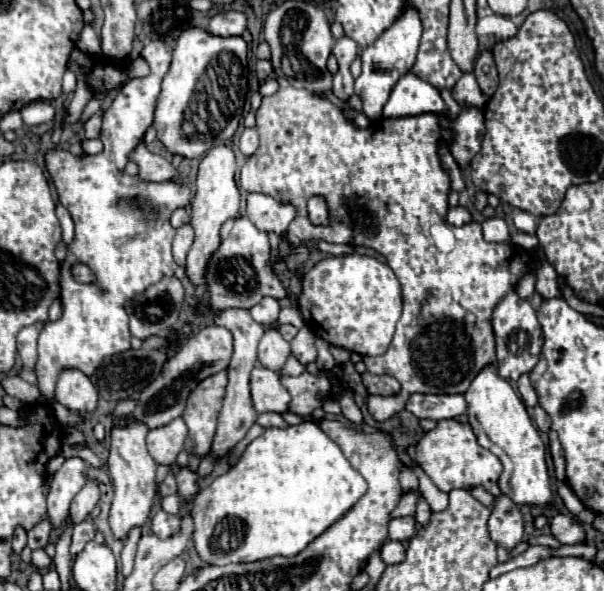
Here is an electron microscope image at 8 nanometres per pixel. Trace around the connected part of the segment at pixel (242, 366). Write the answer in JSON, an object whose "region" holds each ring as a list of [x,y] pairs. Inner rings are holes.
{"region":[[[226,309],[216,313],[214,317],[216,325],[226,327],[232,337],[234,337],[234,355],[228,367],[228,387],[226,387],[226,397],[224,397],[224,405],[222,411],[218,415],[218,429],[212,441],[212,449],[210,455],[214,461],[222,459],[244,435],[246,431],[256,423],[256,411],[252,407],[252,399],[250,399],[250,371],[256,365],[256,349],[258,349],[258,341],[264,333],[264,327],[260,323],[256,323],[248,311],[244,309]]]}

